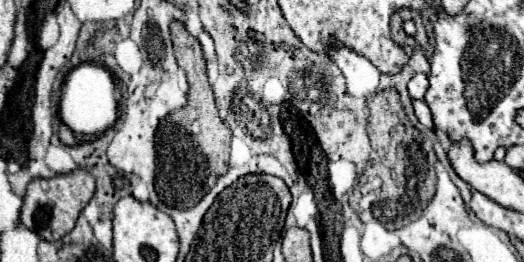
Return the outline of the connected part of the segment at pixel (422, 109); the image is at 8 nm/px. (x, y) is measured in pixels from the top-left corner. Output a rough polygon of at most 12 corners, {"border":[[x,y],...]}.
{"border":[[412,99],[418,121],[434,126],[432,113],[425,101]]}

